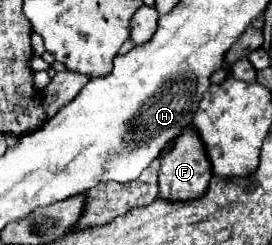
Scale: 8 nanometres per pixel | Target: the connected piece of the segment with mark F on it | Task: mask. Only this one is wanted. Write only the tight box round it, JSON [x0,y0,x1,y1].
[159,128,211,202]

